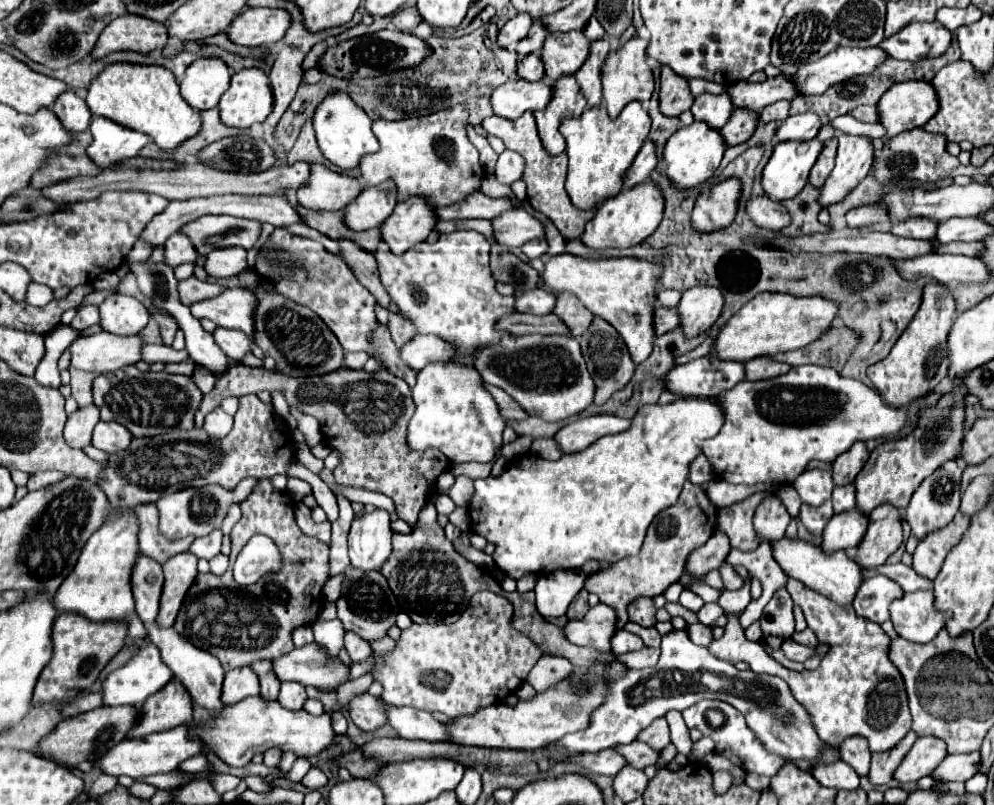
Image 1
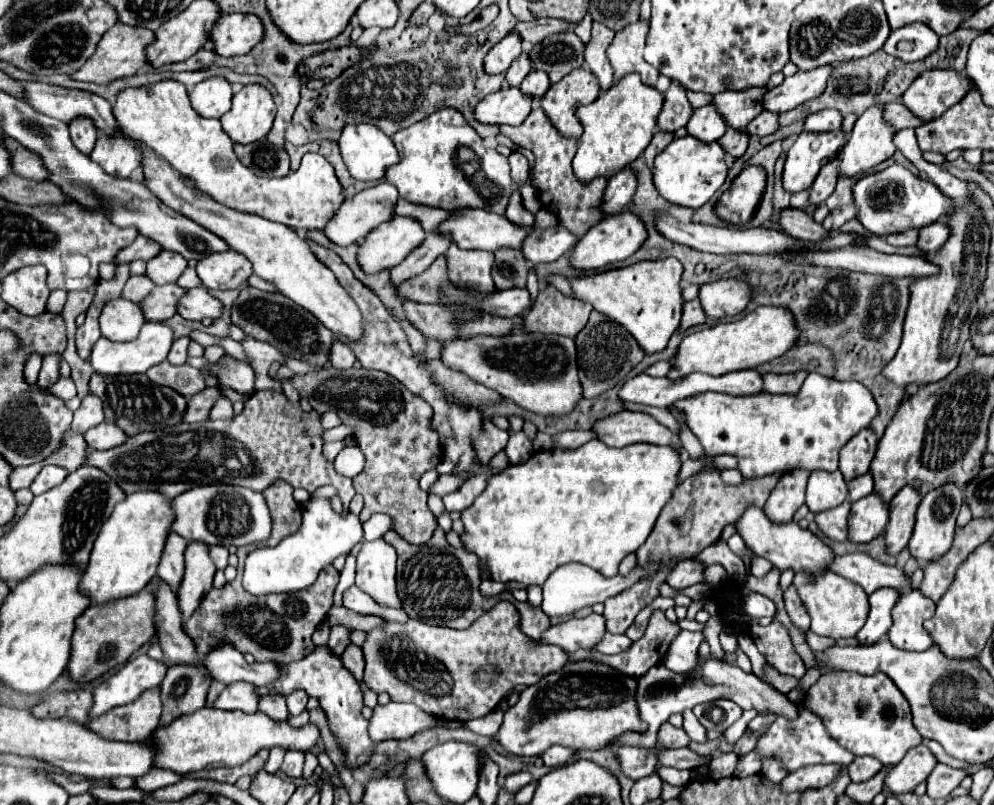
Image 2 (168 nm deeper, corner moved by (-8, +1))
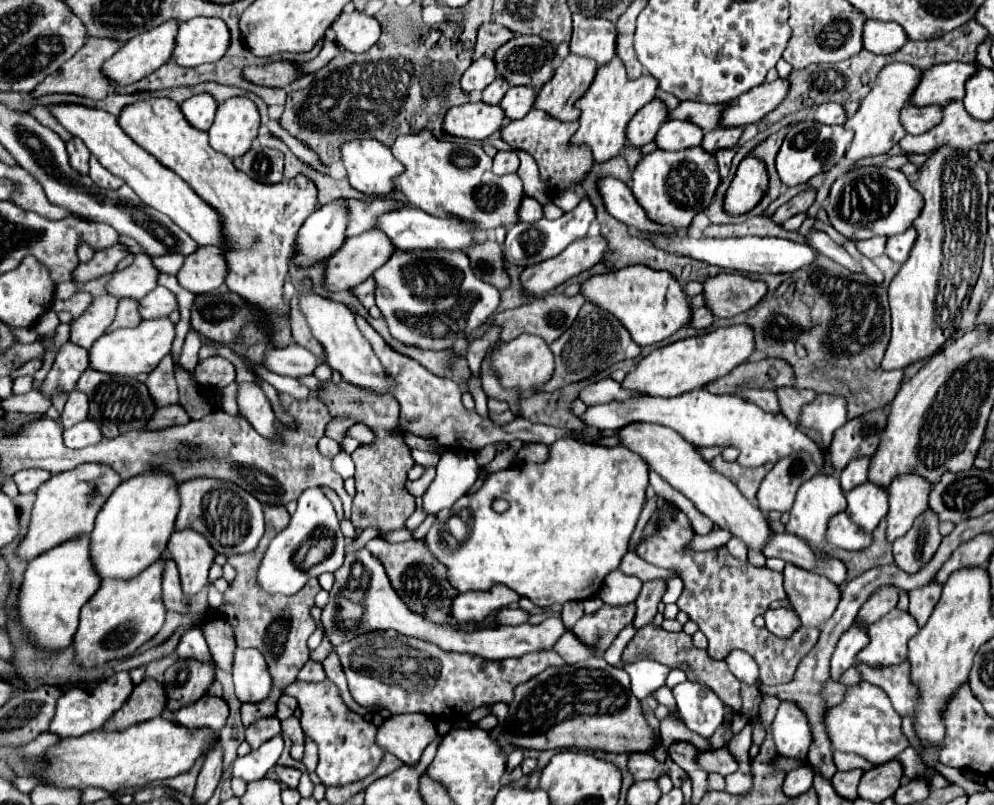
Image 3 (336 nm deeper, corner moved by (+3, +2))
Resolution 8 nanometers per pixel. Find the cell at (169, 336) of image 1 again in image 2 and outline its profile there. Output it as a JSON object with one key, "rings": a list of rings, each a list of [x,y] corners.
{"rings":[[[188,336],[174,340],[174,344],[172,344],[170,352],[168,352],[168,362],[170,362],[170,364],[184,364],[184,362],[186,362],[186,358],[188,358],[188,356],[186,356],[188,342],[190,342]]]}

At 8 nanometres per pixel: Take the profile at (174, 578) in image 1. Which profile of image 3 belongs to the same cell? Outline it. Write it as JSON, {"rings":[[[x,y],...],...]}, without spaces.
{"rings":[[[181,529],[171,535],[167,551],[179,567],[183,593],[195,595],[201,591],[207,585],[207,573],[215,559],[215,551],[209,547],[209,541],[193,529]]]}

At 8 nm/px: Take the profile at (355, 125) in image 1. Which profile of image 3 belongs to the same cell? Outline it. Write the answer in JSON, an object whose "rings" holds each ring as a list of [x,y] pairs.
{"rings":[[[375,139],[345,143],[341,147],[341,159],[349,173],[349,183],[369,197],[385,197],[395,191],[393,179],[405,171],[391,149]]]}

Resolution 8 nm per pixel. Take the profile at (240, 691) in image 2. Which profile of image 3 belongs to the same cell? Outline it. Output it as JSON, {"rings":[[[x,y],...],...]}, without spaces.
{"rings":[[[205,695],[197,703],[191,703],[189,707],[183,707],[181,711],[177,711],[173,715],[173,721],[187,729],[205,727],[205,729],[219,733],[219,729],[223,729],[225,721],[227,721],[227,717],[229,717],[227,703],[219,697]]]}

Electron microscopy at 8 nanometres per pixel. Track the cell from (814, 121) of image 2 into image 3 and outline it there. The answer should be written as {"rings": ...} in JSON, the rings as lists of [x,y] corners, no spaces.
{"rings":[[[823,103],[815,111],[815,121],[825,125],[843,125],[847,119],[841,103]]]}

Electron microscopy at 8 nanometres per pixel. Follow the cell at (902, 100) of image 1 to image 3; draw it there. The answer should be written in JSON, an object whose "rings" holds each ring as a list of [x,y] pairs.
{"rings":[[[945,63],[933,65],[923,73],[917,91],[913,93],[913,105],[945,105],[961,101],[965,97],[965,83],[977,67],[973,63]]]}

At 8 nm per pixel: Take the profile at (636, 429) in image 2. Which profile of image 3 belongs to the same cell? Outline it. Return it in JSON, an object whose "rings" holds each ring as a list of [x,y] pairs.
{"rings":[[[633,425],[633,427],[623,427],[619,433],[621,445],[629,447],[631,451],[639,453],[669,485],[673,485],[677,491],[681,491],[687,499],[695,503],[695,507],[707,515],[717,527],[729,527],[729,531],[743,539],[749,549],[761,551],[765,541],[769,539],[769,525],[765,515],[759,511],[755,503],[745,499],[741,491],[737,489],[735,483],[729,483],[729,479],[715,469],[709,467],[709,463],[701,457],[701,453],[687,443],[679,433],[673,429],[661,427],[661,425]]]}

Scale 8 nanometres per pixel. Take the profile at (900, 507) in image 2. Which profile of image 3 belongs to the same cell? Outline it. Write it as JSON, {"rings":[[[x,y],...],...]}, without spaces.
{"rings":[[[907,473],[893,479],[889,485],[889,513],[887,513],[887,541],[903,537],[913,521],[927,511],[931,483],[921,475]]]}

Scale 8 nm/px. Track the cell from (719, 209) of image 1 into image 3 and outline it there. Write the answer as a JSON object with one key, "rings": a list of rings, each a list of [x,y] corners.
{"rings":[[[747,155],[725,195],[725,211],[729,211],[729,215],[749,213],[763,199],[767,189],[769,175],[765,163],[753,155]]]}

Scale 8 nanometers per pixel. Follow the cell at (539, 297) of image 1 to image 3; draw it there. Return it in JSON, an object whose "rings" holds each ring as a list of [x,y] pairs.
{"rings":[[[447,249],[395,251],[389,257],[389,261],[373,273],[373,279],[377,285],[375,305],[379,307],[381,317],[387,321],[389,333],[397,341],[409,347],[433,349],[433,351],[451,349],[457,339],[463,339],[473,329],[487,323],[499,305],[499,291],[493,285],[475,277],[475,273],[469,267],[469,257],[465,255],[465,251],[447,251]]]}

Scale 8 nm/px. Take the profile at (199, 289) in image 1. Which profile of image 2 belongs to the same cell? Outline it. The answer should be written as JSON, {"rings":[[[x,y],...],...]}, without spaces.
{"rings":[[[166,284],[166,286],[156,286],[152,290],[152,294],[140,304],[144,310],[146,320],[150,322],[162,322],[168,320],[176,314],[178,310],[178,302],[180,298],[186,294],[188,290],[178,286],[178,284]]]}

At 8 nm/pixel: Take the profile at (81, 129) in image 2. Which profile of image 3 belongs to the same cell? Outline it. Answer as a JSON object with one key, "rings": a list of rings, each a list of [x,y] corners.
{"rings":[[[73,139],[67,143],[67,153],[69,153],[69,165],[81,173],[81,175],[87,175],[89,173],[89,149],[85,147],[85,143],[81,143],[81,139]]]}

